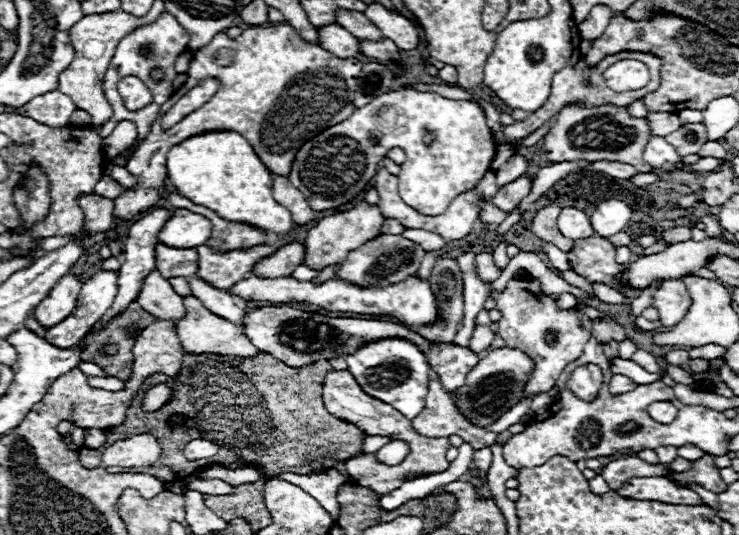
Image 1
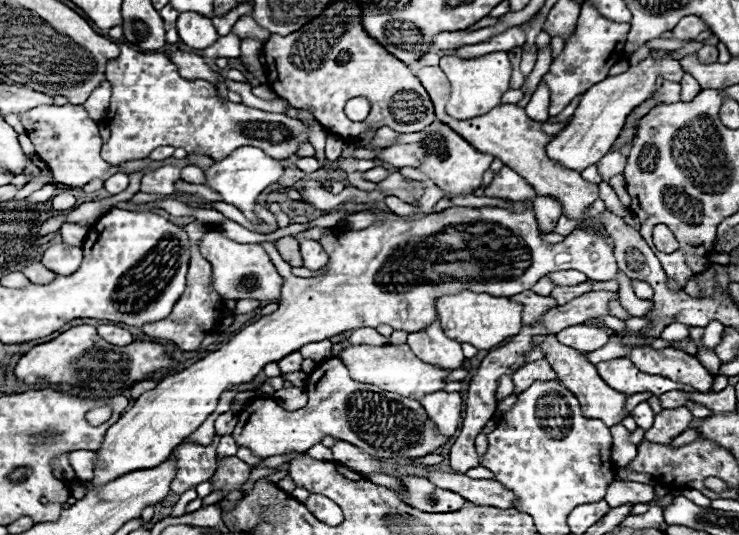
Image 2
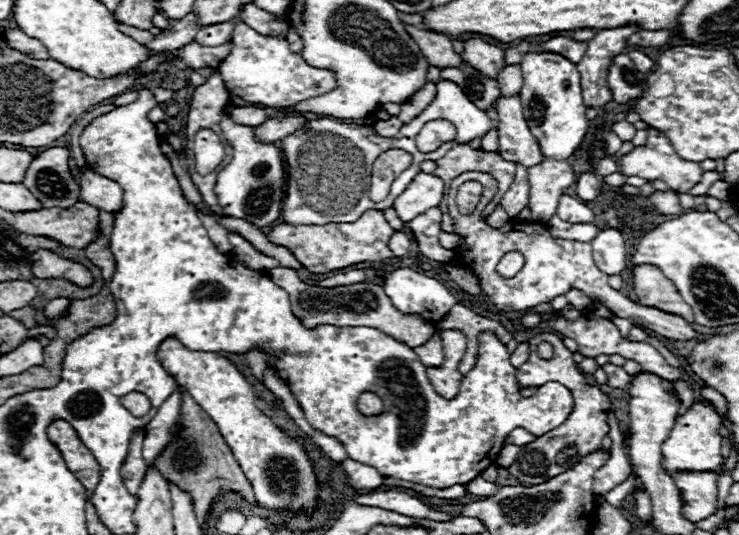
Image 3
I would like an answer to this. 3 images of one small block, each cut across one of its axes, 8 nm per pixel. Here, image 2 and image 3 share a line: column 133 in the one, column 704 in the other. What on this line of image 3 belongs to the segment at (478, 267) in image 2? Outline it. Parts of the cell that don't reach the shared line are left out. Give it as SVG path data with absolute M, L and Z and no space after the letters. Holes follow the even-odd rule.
M694 404L684 416L680 416L668 436L668 440L662 446L662 468L672 476L676 472L706 472L706 470L716 470L722 464L722 454L720 454L720 440L722 436L718 434L722 426L720 416L704 406L704 404Z

